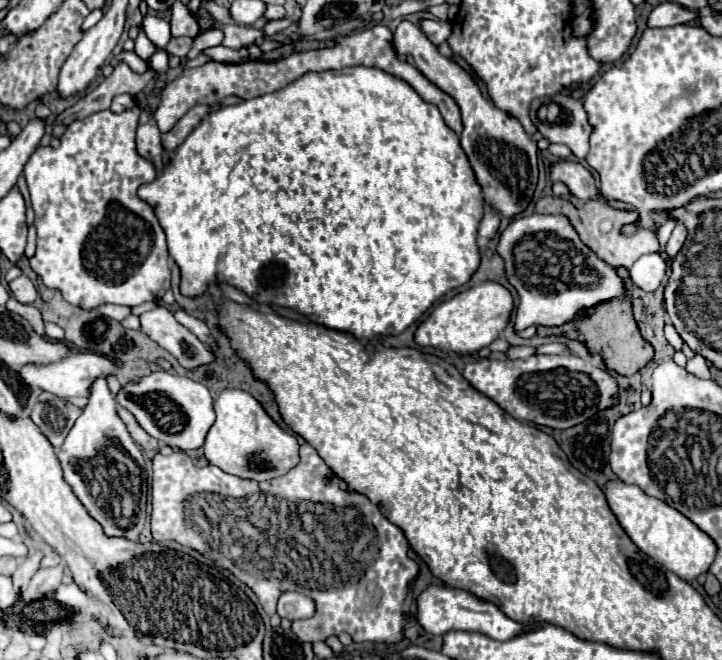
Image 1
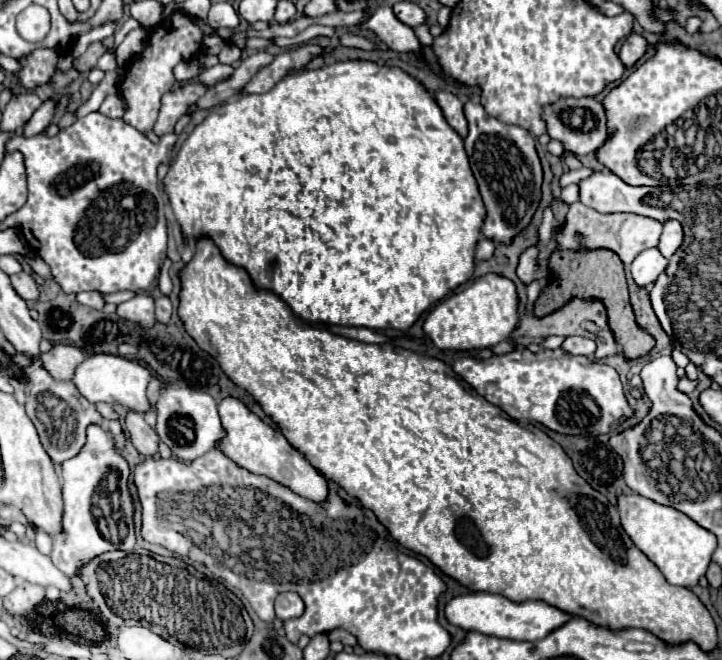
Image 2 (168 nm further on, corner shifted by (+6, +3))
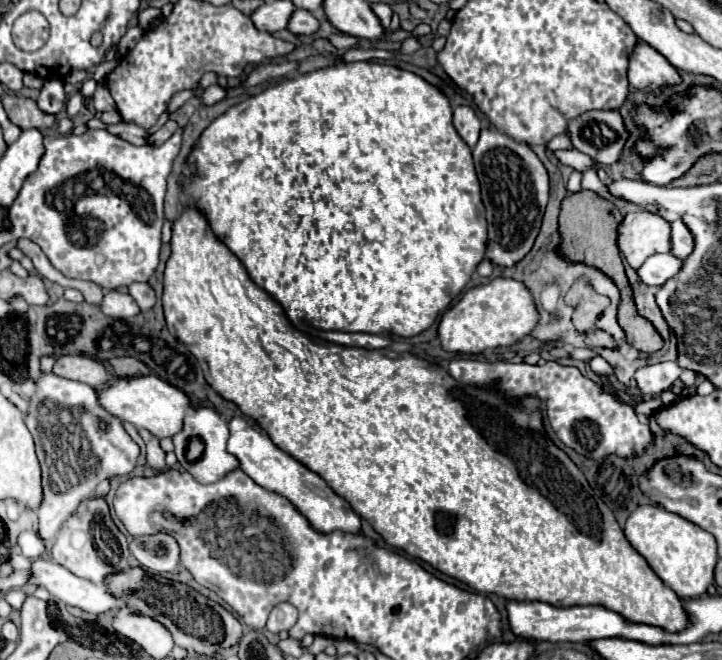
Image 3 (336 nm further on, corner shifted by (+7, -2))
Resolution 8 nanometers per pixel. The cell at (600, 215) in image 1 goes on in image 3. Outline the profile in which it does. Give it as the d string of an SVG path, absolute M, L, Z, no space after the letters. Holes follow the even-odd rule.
M630 211L620 225L618 247L628 263L638 269L650 255L670 251L670 223L658 213Z

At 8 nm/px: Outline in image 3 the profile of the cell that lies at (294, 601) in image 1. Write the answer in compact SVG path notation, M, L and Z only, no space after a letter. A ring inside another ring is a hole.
M280 603L280 605L276 605L276 607L270 611L266 629L278 635L280 631L288 631L288 629L296 623L296 619L298 619L298 611L294 609L294 605L290 605L290 603Z

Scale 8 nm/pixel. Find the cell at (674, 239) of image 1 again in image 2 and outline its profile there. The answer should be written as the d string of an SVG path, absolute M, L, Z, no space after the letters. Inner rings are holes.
M667 220L663 224L663 234L661 234L661 240L659 240L659 252L665 256L665 258L671 258L675 254L675 250L681 246L683 242L683 228L677 220Z

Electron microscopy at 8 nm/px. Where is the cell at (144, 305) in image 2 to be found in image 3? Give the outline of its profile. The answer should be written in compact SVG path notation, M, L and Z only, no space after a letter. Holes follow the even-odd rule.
M118 289L108 291L104 295L104 299L100 301L100 309L102 313L114 319L130 319L140 313L140 307L136 305L136 301L126 291L118 291Z

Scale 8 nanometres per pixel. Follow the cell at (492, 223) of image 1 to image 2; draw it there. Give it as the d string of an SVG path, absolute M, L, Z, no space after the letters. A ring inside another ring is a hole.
M481 238L477 242L477 258L479 260L487 260L493 256L493 250L495 250L495 242L491 238Z

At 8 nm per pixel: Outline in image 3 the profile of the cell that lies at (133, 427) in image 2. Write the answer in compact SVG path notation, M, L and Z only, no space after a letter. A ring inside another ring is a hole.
M140 429L140 437L146 443L146 461L148 467L152 467L154 471L166 471L166 453L160 447L160 441L146 429Z

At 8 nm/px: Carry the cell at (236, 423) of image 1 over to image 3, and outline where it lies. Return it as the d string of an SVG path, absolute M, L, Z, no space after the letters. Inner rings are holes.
M234 417L228 427L230 427L228 451L234 457L238 457L240 469L246 475L250 475L258 485L262 485L264 489L286 497L308 519L308 523L318 533L332 533L332 531L360 533L362 531L360 517L352 511L352 507L348 505L348 501L342 499L340 495L336 495L318 473L306 469L294 457L290 457L288 453L284 453L282 449L278 449L270 441L270 437L266 433L250 427L242 417Z

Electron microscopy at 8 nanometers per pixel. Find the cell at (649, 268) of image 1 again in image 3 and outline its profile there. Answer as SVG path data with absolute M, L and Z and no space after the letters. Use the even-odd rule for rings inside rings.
M662 253L662 255L652 255L646 259L646 263L638 269L638 275L642 279L642 283L646 285L664 285L668 279L672 279L674 275L678 275L678 271L682 269L682 259L674 257L672 253Z

